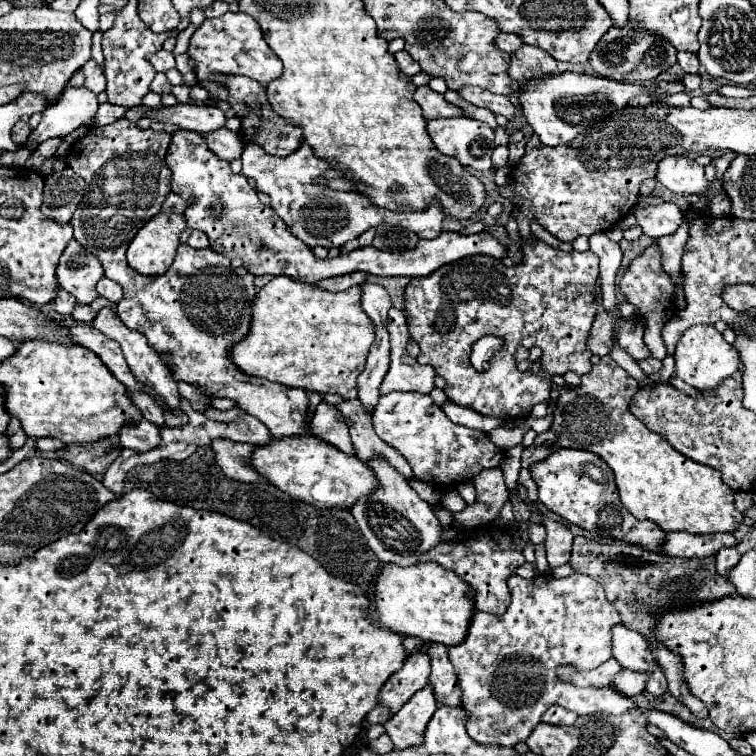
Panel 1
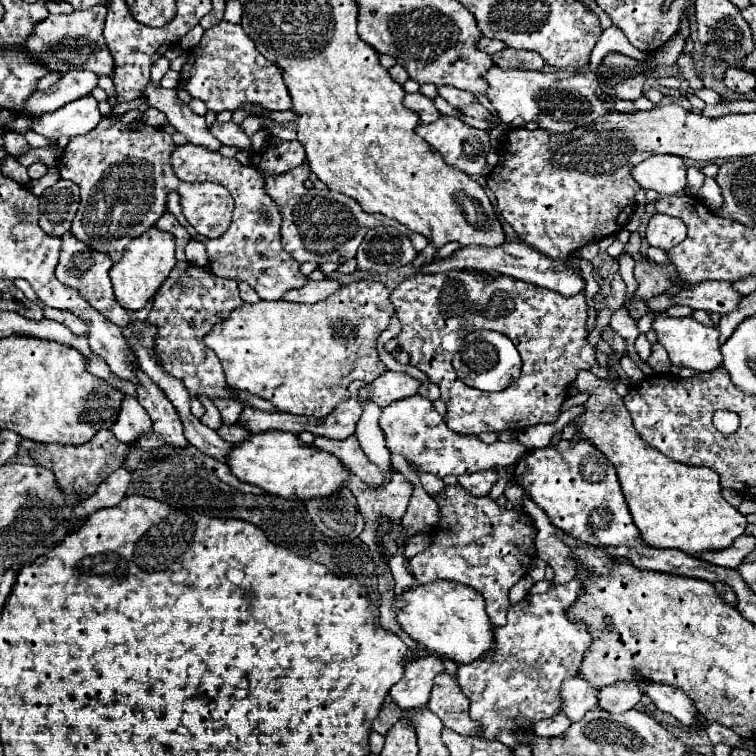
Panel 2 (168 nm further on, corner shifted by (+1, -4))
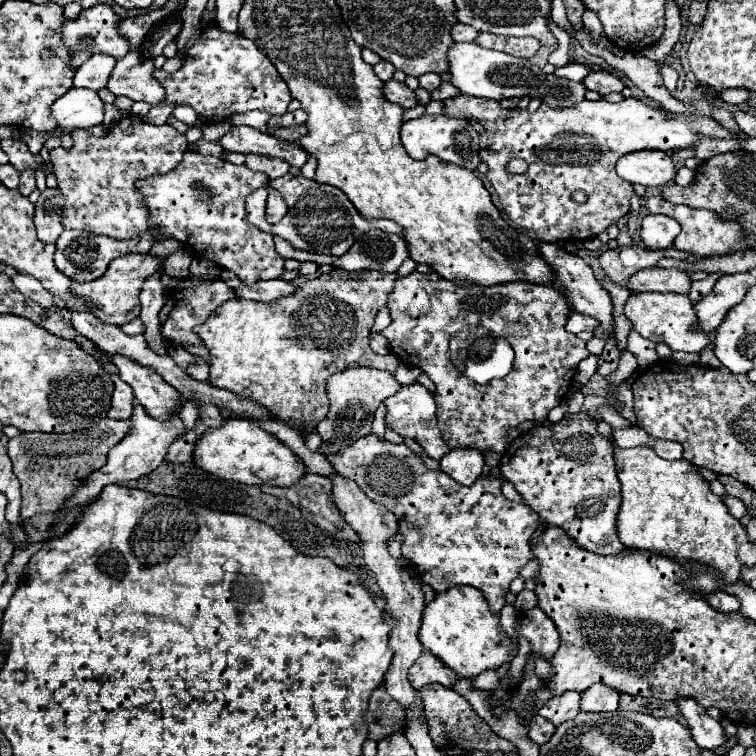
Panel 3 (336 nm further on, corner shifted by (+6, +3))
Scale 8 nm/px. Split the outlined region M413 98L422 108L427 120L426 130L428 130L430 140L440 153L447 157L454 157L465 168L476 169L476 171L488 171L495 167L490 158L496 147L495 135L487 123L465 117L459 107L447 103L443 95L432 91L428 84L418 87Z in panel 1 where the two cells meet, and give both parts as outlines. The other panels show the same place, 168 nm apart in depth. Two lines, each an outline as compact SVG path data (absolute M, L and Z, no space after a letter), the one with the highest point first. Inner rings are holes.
M421 85L414 92L414 101L422 108L426 120L461 117L463 111L459 107L447 103L441 93L432 91L427 85Z
M449 117L427 120L426 130L434 147L447 157L454 157L465 168L476 169L476 171L488 171L495 166L492 164L491 156L494 147L494 131L482 121L476 121L465 117Z

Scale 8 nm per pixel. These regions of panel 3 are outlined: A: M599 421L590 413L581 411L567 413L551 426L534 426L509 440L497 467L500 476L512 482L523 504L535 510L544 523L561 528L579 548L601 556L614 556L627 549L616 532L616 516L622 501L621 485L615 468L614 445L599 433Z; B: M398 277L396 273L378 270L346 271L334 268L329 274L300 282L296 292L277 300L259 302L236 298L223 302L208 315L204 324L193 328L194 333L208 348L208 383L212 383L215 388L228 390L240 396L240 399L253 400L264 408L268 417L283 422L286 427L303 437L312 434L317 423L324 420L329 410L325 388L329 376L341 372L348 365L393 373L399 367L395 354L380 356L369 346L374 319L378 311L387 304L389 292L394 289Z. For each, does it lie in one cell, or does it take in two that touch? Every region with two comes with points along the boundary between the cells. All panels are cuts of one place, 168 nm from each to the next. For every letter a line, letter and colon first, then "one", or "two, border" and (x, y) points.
A: one
B: one

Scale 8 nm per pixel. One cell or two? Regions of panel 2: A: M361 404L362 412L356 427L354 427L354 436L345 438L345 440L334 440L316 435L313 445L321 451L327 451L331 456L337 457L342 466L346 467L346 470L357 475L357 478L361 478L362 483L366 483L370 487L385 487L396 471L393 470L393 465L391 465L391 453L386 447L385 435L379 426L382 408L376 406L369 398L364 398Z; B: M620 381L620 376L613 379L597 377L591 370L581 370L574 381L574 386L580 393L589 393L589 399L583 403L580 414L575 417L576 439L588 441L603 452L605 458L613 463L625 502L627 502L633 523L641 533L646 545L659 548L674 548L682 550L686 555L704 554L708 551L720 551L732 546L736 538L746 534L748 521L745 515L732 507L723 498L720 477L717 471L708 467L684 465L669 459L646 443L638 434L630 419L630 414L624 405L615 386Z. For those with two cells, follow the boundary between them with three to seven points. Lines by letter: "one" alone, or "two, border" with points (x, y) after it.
A: two, border (354, 436), (364, 454), (380, 470), (383, 477), (380, 485)
B: one

